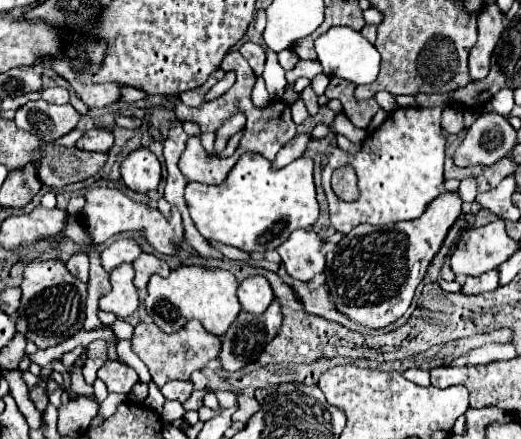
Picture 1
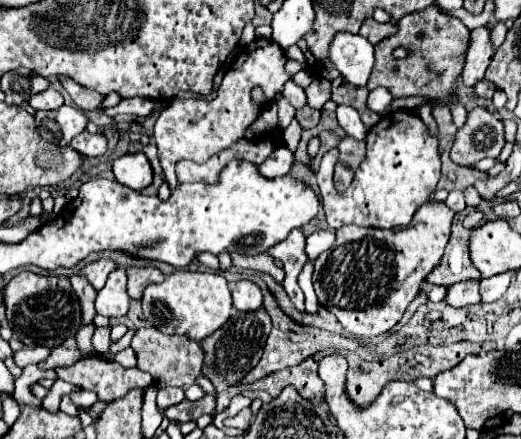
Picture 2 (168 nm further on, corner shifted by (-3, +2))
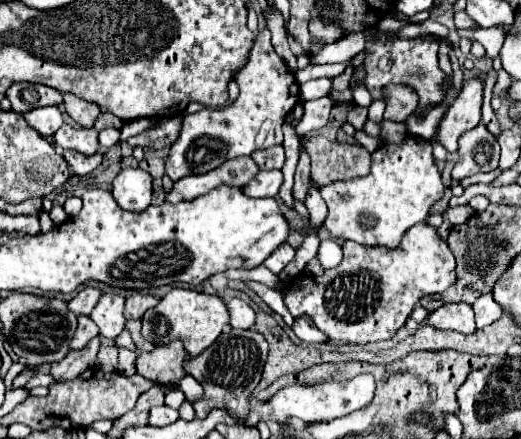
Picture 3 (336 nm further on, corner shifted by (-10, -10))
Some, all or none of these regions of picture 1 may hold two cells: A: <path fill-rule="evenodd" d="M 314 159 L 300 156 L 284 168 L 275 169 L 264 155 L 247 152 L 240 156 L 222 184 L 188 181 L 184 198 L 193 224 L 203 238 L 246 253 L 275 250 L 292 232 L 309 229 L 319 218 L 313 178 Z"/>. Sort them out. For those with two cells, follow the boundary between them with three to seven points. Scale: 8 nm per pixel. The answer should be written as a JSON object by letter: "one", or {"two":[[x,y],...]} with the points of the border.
{"A":"one"}

